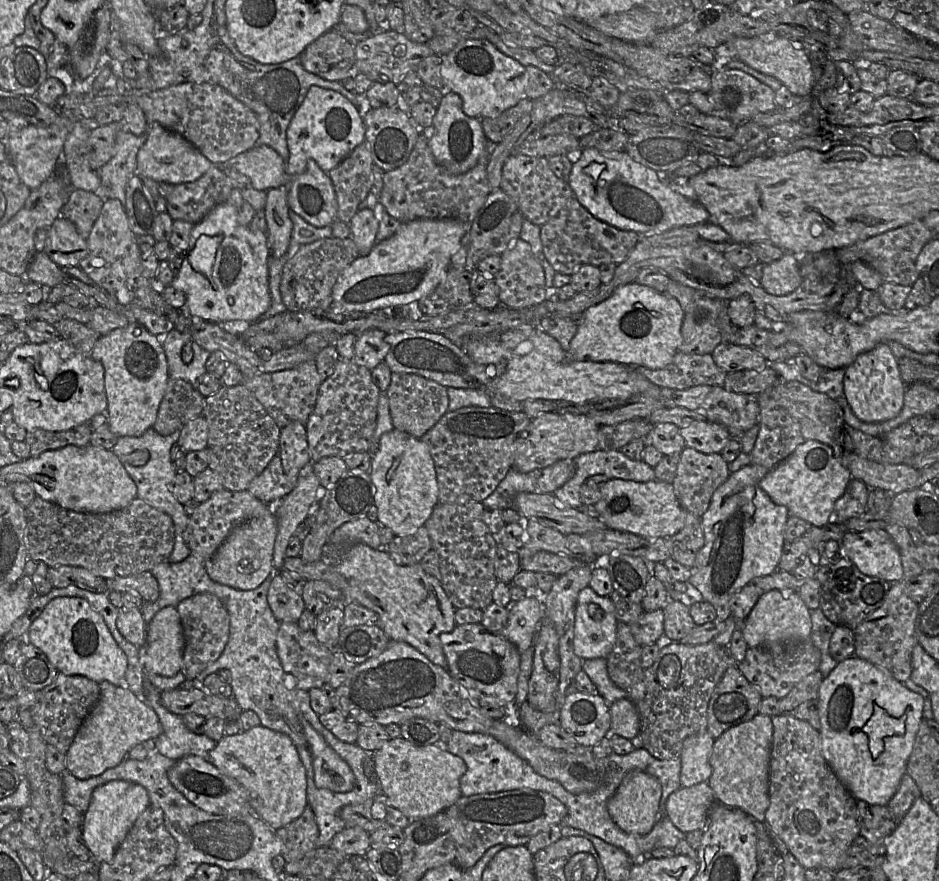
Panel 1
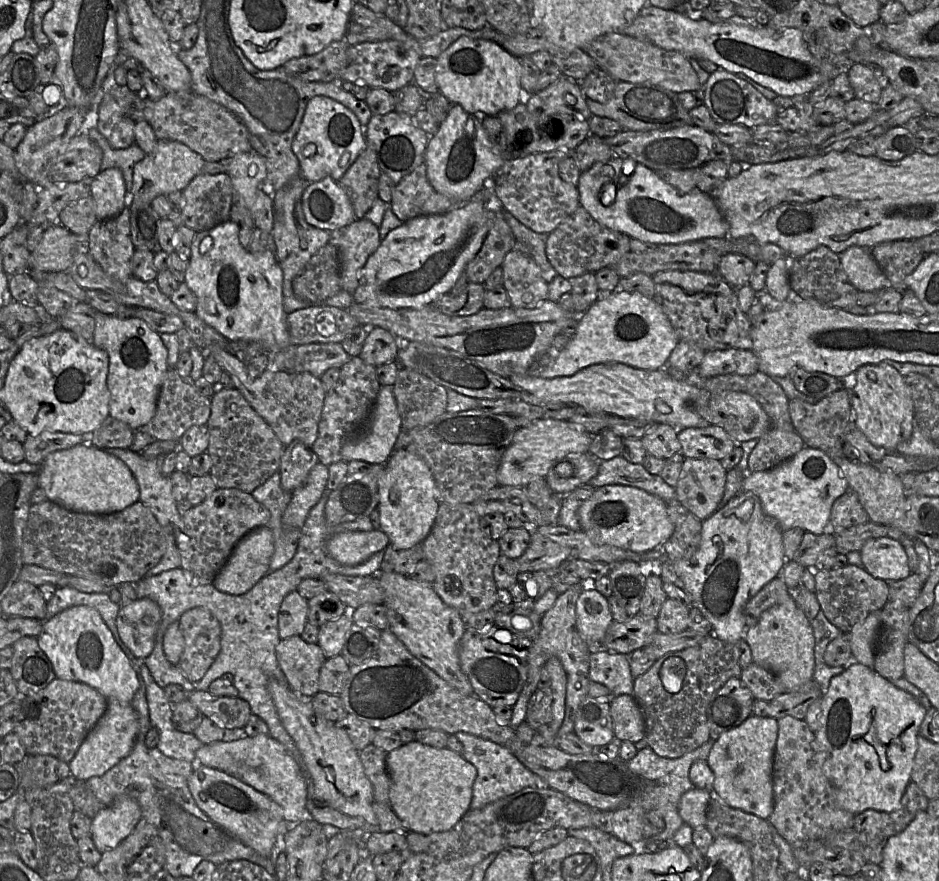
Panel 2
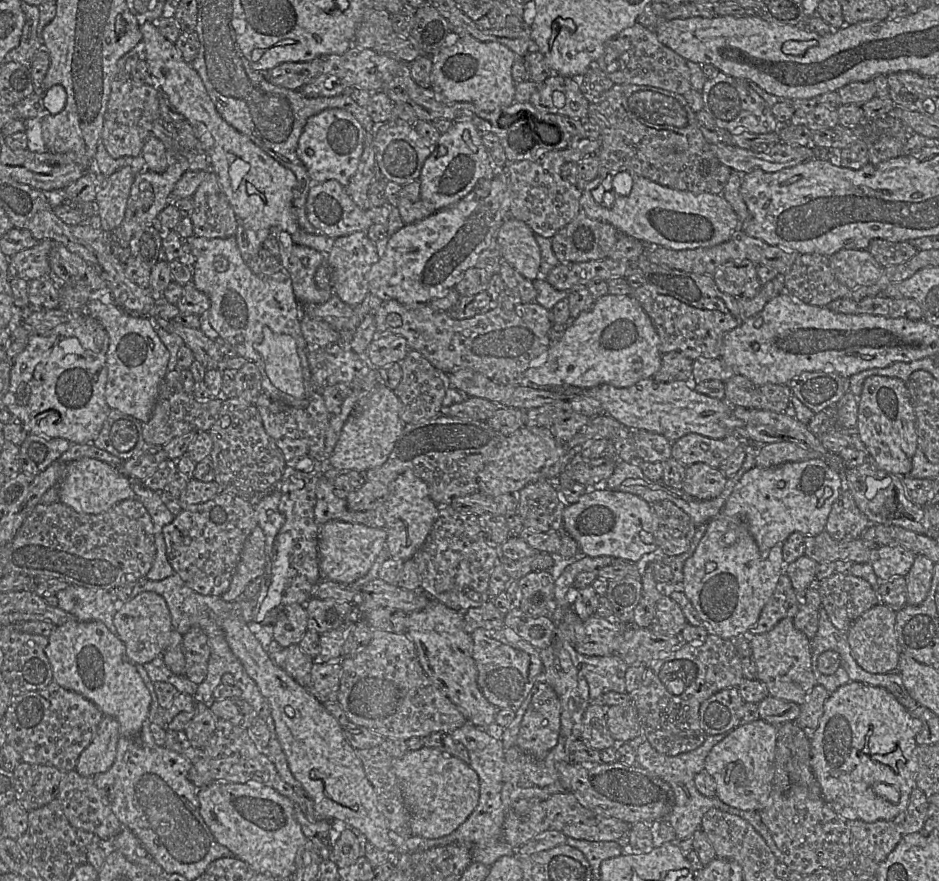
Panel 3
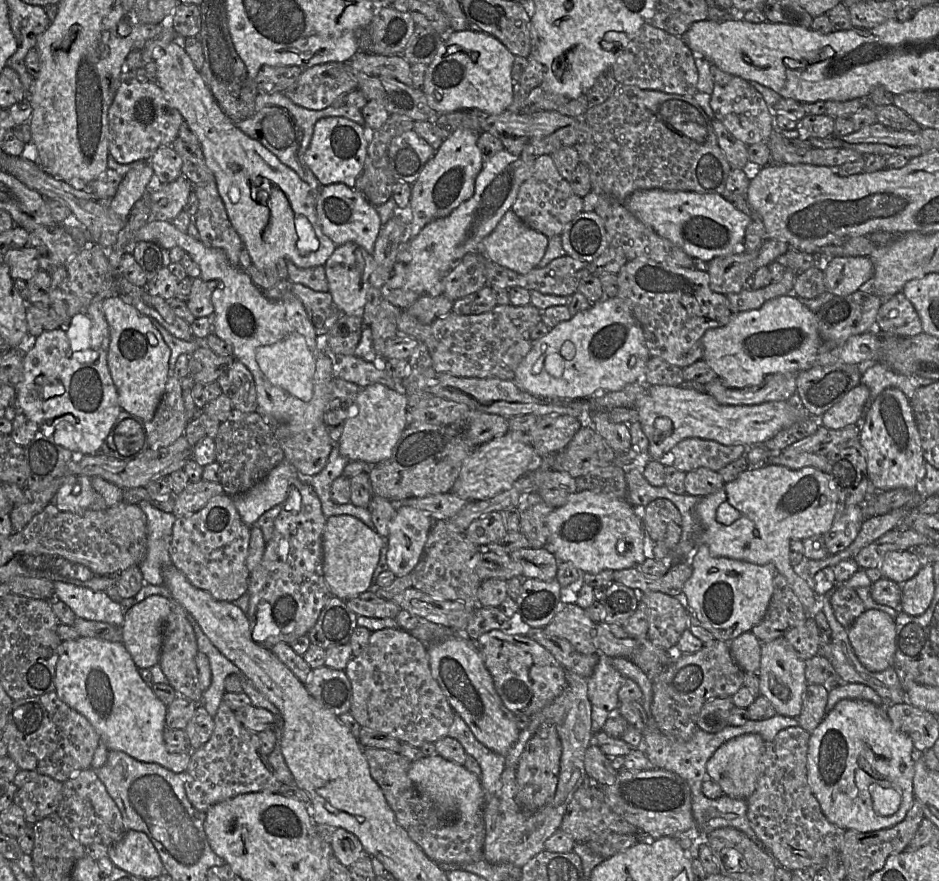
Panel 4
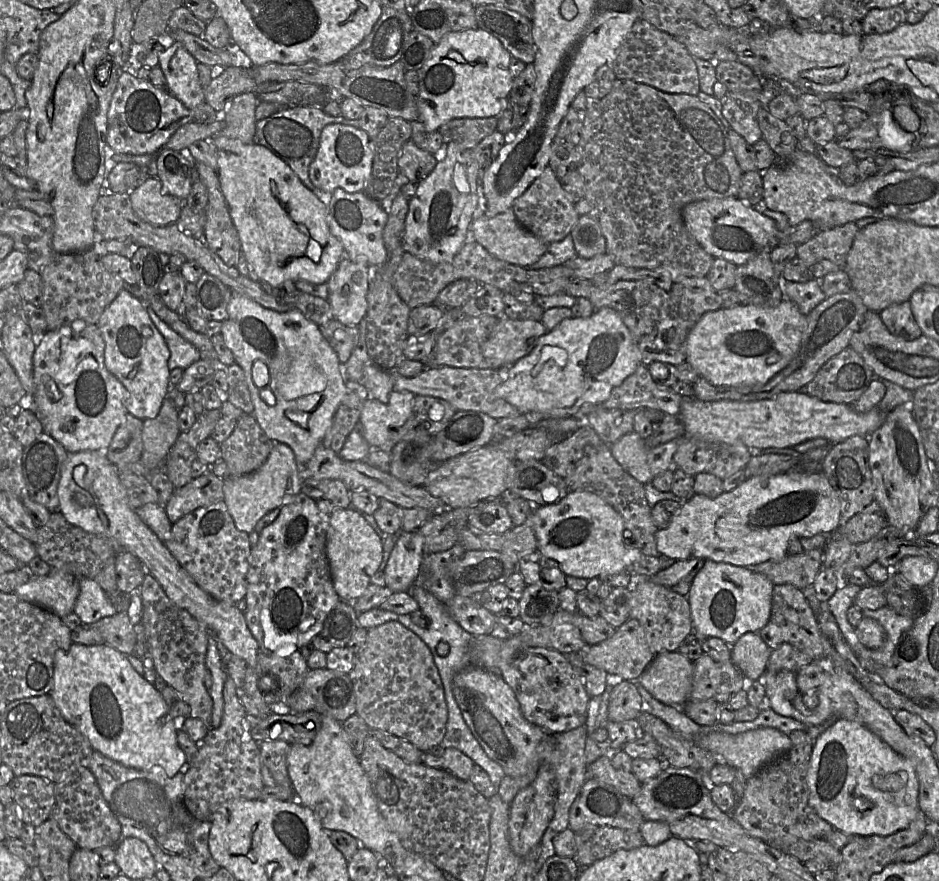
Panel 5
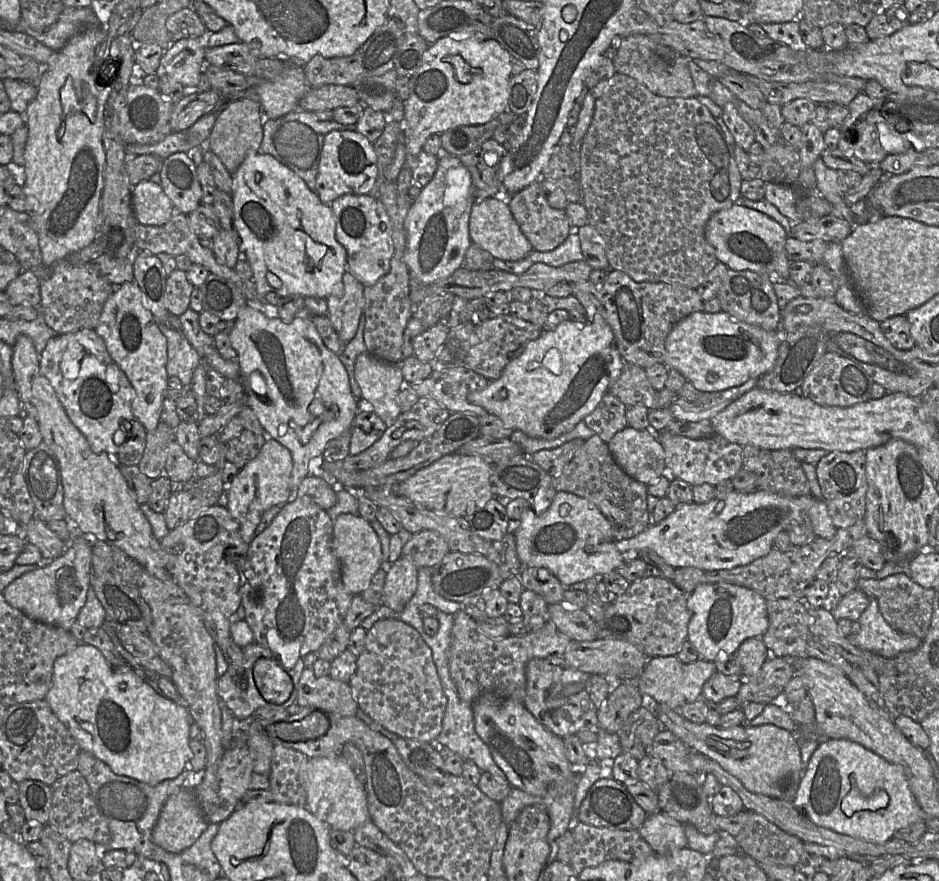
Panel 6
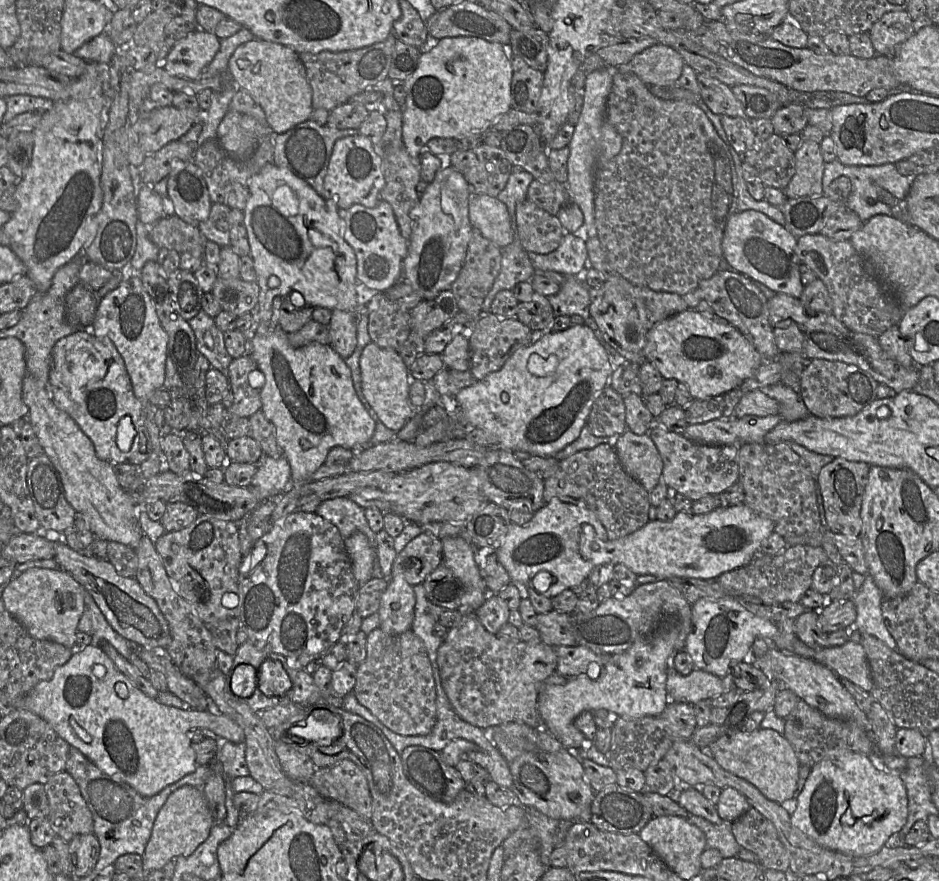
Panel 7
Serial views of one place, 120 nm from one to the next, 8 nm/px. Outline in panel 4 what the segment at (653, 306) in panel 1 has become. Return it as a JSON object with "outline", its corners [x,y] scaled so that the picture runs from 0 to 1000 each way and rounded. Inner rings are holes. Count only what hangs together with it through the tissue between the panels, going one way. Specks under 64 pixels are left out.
{"outline":[[[658,337],[642,338],[569,387],[565,397],[548,420],[547,434],[557,444],[579,453],[625,453],[635,447],[659,444],[678,432],[686,432],[691,406],[685,373],[670,347]]]}

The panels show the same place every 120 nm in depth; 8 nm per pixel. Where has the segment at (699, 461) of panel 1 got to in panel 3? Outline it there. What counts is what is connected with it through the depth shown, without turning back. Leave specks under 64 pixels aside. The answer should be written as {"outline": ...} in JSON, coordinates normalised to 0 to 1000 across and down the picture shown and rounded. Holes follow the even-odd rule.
{"outline":[[[740,524],[731,529],[727,555],[743,565],[758,565],[773,558],[773,547],[767,530]]]}

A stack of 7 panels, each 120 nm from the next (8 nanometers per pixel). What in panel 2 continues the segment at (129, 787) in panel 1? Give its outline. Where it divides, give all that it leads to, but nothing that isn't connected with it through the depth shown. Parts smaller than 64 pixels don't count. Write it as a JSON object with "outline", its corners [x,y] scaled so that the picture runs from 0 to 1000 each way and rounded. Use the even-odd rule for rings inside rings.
{"outline":[[[126,905],[117,915],[112,915],[98,930],[96,949],[104,964],[110,969],[124,963],[144,940],[151,928],[147,910],[138,905]]]}

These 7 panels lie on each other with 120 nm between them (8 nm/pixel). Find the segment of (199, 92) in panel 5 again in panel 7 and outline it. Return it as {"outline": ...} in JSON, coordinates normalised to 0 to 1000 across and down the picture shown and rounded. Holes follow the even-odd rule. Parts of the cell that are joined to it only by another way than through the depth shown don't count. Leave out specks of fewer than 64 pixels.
{"outline":[[[209,33],[182,53],[173,75],[184,86],[211,90],[233,58],[234,47],[228,36]]]}

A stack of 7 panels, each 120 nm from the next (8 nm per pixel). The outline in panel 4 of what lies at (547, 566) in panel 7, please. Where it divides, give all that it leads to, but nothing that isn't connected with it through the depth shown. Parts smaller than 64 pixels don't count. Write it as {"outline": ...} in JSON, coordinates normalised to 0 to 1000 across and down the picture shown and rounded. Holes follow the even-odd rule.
{"outline":[[[628,556],[614,557],[603,572],[589,578],[584,585],[583,597],[585,608],[580,621],[594,636],[609,639],[619,649],[662,647],[681,642],[688,635],[685,590],[679,579],[667,566]],[[661,612],[668,615],[665,628],[657,624]]]}

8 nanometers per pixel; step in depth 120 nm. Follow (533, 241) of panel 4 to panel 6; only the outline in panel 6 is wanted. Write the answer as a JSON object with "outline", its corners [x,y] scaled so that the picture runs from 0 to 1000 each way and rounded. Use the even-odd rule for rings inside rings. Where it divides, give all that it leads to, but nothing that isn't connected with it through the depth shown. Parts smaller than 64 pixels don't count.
{"outline":[[[535,219],[508,228],[502,241],[499,262],[504,276],[521,286],[526,293],[551,296],[560,292],[568,280],[555,262],[542,235],[542,225],[535,226]]]}

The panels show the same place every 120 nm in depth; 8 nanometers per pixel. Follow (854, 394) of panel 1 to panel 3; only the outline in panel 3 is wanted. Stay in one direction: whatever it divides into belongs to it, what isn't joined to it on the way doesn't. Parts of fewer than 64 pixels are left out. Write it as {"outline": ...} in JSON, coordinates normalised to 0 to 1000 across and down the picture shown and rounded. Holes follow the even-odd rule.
{"outline":[[[942,425],[923,428],[916,443],[909,486],[923,510],[924,522],[950,536],[964,538],[980,507],[973,462],[964,432]]]}

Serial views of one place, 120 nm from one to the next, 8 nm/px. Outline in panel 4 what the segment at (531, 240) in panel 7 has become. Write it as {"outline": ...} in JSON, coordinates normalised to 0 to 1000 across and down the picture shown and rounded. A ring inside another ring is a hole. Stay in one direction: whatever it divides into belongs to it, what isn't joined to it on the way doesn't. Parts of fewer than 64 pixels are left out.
{"outline":[[[587,176],[571,178],[568,184],[563,201],[555,210],[550,228],[544,238],[565,260],[569,260],[583,270],[596,268],[602,257],[617,242],[621,240],[621,226],[613,221],[607,208],[594,195]]]}

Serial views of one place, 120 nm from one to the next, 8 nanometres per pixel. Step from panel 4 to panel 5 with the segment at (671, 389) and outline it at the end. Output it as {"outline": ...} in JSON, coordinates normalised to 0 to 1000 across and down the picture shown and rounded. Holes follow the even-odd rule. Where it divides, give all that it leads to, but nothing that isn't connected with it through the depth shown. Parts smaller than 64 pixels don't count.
{"outline":[[[846,444],[846,445],[832,445],[822,452],[808,454],[808,455],[778,455],[778,454],[747,455],[747,454],[741,453],[740,451],[727,451],[725,459],[724,459],[724,468],[722,470],[722,473],[728,481],[728,486],[729,486],[728,496],[744,497],[748,499],[759,501],[759,502],[771,502],[771,503],[781,504],[781,505],[791,505],[796,507],[797,510],[799,510],[800,512],[804,512],[804,511],[812,511],[816,509],[838,509],[838,507],[842,507],[849,504],[853,504],[855,502],[858,502],[867,497],[878,497],[884,504],[887,505],[887,504],[897,502],[901,499],[902,497],[906,495],[911,495],[911,494],[924,496],[939,482],[939,480],[941,479],[944,474],[944,471],[945,469],[937,468],[934,464],[934,462],[928,464],[924,468],[915,469],[915,468],[912,468],[907,463],[906,459],[892,459],[892,457],[886,457],[886,456],[876,456],[867,451],[859,448],[856,445]],[[674,489],[651,504],[650,512],[661,530],[686,551],[701,537],[718,532],[717,518],[725,499],[720,497],[698,509],[689,509],[687,498]]]}

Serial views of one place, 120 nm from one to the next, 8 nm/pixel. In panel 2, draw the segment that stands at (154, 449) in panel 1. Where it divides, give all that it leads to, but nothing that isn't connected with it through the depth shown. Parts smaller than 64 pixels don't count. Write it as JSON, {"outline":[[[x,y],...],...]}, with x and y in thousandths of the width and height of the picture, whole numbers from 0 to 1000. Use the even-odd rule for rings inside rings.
{"outline":[[[144,488],[143,499],[138,510],[111,510],[130,522],[138,532],[149,555],[149,568],[160,577],[175,604],[177,625],[171,636],[157,649],[155,654],[165,654],[175,648],[193,644],[193,632],[187,619],[187,612],[190,605],[195,603],[196,598],[195,586],[191,583],[187,574],[188,569],[183,561],[183,547],[181,540],[177,540],[173,537],[173,528],[176,518],[170,516],[162,521],[154,521],[150,516],[150,513],[164,501],[169,499],[165,499],[165,497],[151,488]]]}

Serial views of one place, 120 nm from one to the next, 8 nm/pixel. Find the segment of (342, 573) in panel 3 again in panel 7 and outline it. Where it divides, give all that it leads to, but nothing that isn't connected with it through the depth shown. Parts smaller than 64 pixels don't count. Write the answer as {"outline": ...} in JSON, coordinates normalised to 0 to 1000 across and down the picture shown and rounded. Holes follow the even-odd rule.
{"outline":[[[377,604],[366,612],[379,659],[386,664],[397,654],[399,623],[386,604]]]}

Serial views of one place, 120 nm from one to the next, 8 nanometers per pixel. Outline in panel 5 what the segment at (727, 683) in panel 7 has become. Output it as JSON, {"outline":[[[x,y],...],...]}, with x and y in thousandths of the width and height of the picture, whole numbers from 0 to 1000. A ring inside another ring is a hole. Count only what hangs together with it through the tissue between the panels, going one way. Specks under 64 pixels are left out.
{"outline":[[[722,739],[698,743],[679,774],[701,796],[726,804],[737,782],[738,750]]]}

